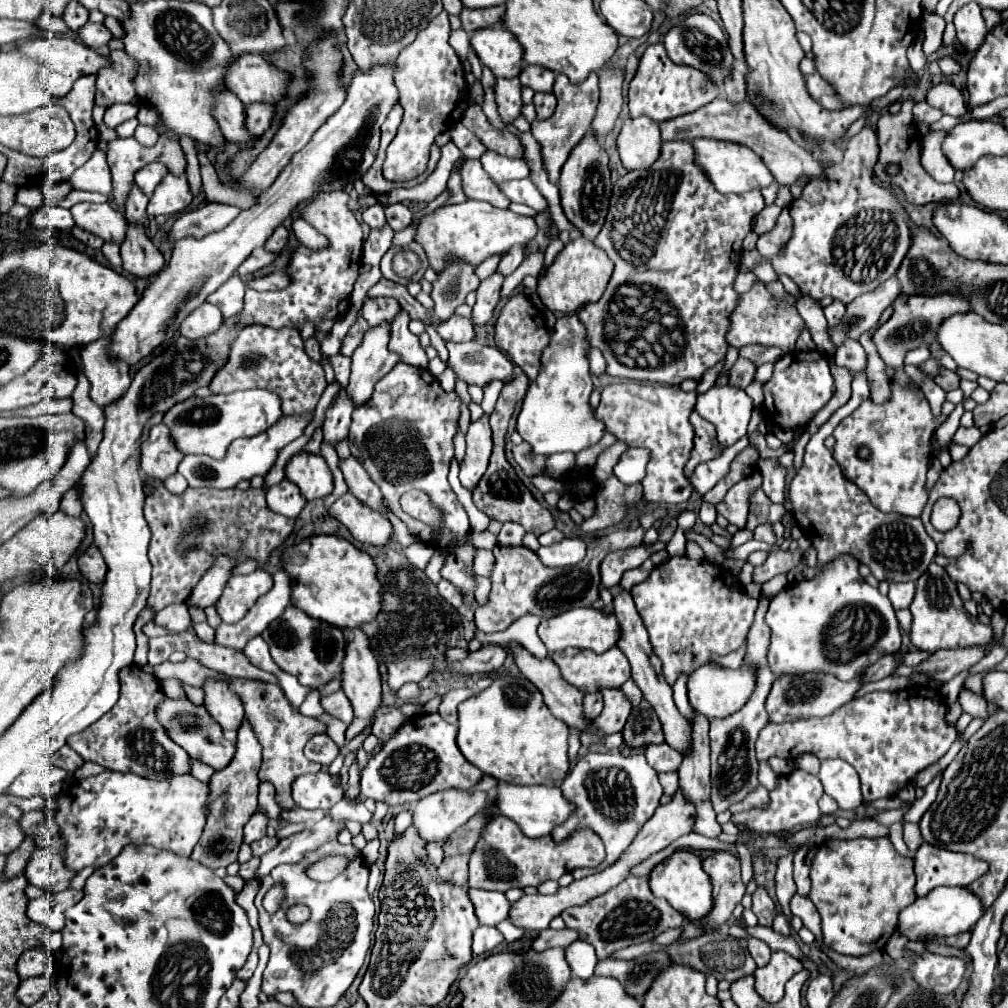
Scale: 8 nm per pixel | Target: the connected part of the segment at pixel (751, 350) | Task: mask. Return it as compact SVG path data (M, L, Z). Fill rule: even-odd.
M743 346L743 350L739 350L739 356L751 360L755 366L761 366L765 362L777 362L783 352L775 350L775 348L763 348L763 346Z

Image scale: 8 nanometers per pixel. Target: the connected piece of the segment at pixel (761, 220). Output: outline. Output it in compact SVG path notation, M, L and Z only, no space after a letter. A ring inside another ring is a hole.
M767 206L765 210L761 210L759 214L757 214L757 218L755 218L755 224L753 224L753 232L757 232L759 236L761 234L765 234L765 232L769 232L771 228L769 228L769 214L771 216L777 216L777 208L775 206ZM771 208L771 210L769 210Z

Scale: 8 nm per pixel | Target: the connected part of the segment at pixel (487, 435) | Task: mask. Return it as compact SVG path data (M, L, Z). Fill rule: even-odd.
M483 414L479 420L473 420L467 428L467 452L461 462L461 472L459 480L465 488L471 488L479 482L483 472L487 470L489 456L493 450L493 440L491 440L491 426L489 426L489 416Z

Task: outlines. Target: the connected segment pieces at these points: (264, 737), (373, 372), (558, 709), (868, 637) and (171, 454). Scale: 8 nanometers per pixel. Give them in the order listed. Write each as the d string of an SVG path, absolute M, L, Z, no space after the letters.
M235 678L235 680L231 680L231 690L235 690L243 698L245 716L249 718L249 722L263 746L263 764L259 770L259 778L271 782L275 786L275 802L283 810L291 810L295 806L295 802L291 798L291 784L295 782L295 778L321 770L319 764L315 764L303 756L303 746L307 744L307 740L313 734L323 732L323 726L311 716L301 716L301 714L293 712L291 704L283 696L281 688L275 684Z
M389 322L371 326L365 332L363 342L351 356L351 378L347 390L351 390L355 406L359 406L359 402L365 402L365 398L371 398L375 382L383 378L401 360L399 354L387 348L389 332L391 332Z
M511 640L507 646L509 646L509 650L513 652L515 664L517 664L517 668L521 670L521 674L539 688L539 692L543 694L543 700L547 702L547 708L549 708L559 720L567 722L569 726L573 726L573 728L577 728L577 730L583 730L583 726L589 726L589 724L591 724L591 722L587 722L587 720L583 718L583 692L563 680L563 676L561 676L561 672L559 672L559 666L553 662L551 656L539 660L539 658L535 658L527 648L523 648L523 646L521 646L519 642L515 642L515 640Z
M851 556L835 558L819 576L789 584L771 600L765 622L771 626L769 666L775 678L825 672L839 680L853 680L883 654L899 650L901 632L895 610L887 596L861 578L857 566L859 562Z
M155 424L149 430L149 438L141 446L141 470L159 480L167 480L177 472L183 454L175 450L175 444L169 438L167 426Z

